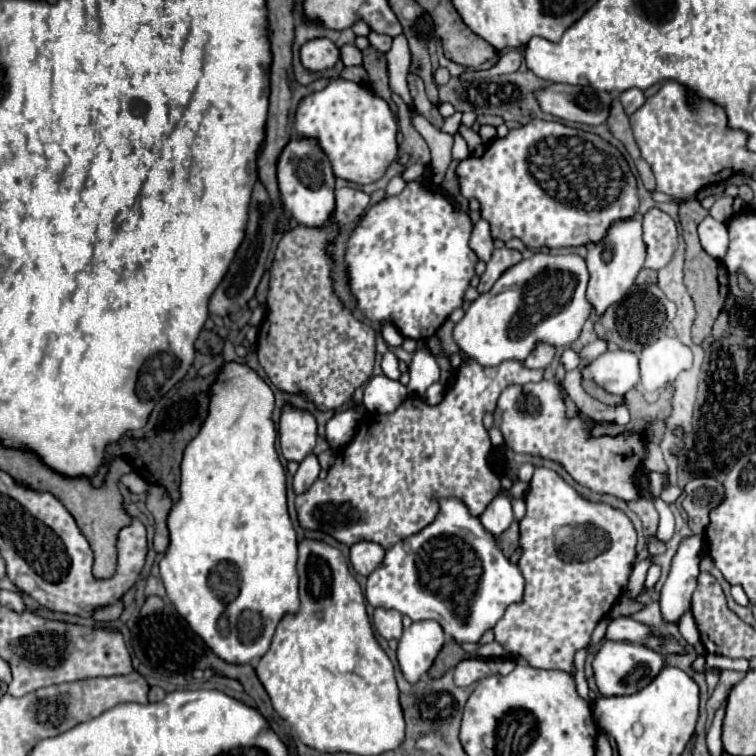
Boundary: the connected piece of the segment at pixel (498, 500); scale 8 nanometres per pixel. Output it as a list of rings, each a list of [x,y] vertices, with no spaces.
[[[501,493],[497,495],[491,505],[487,507],[487,511],[483,511],[483,515],[479,517],[481,519],[481,525],[485,527],[487,533],[491,533],[495,539],[505,531],[509,529],[509,525],[513,523],[513,511],[511,511],[511,499]]]

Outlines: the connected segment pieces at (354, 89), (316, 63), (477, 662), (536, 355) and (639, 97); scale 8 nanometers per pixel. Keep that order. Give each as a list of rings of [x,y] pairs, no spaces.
[[[345,79],[331,81],[325,89],[305,97],[295,113],[295,129],[299,137],[315,137],[331,159],[335,177],[357,185],[379,181],[387,167],[397,159],[397,121],[387,103],[367,85]]]
[[[311,39],[301,45],[301,65],[315,73],[323,69],[333,69],[339,61],[339,47],[329,39]]]
[[[471,657],[471,659],[463,659],[457,667],[455,667],[455,683],[459,687],[469,687],[471,683],[483,679],[489,675],[489,667],[483,659]]]
[[[539,343],[539,345],[535,347],[535,351],[533,351],[523,363],[525,363],[525,367],[529,367],[529,369],[545,369],[547,365],[551,365],[555,353],[557,353],[557,347],[555,347],[555,345]]]
[[[627,89],[621,93],[621,103],[625,107],[625,113],[631,115],[645,103],[645,95],[641,89]]]

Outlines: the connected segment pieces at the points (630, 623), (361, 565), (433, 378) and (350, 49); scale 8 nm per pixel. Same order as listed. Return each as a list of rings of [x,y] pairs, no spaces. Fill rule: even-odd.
[[[617,617],[617,619],[607,619],[607,631],[605,637],[611,641],[633,641],[633,643],[643,643],[659,653],[683,653],[681,645],[673,639],[667,639],[665,643],[657,637],[651,635],[651,629],[633,621],[631,617]]]
[[[361,541],[361,543],[355,543],[351,547],[351,565],[353,569],[359,573],[359,575],[371,575],[375,569],[379,569],[383,565],[383,559],[385,559],[385,549],[377,543],[371,543],[371,541]]]
[[[427,347],[421,351],[415,351],[415,357],[409,365],[409,375],[411,375],[411,381],[407,385],[407,391],[409,395],[419,395],[419,397],[423,397],[429,385],[440,380],[439,365],[436,358],[429,355]]]
[[[347,43],[347,45],[343,45],[341,47],[341,61],[343,61],[343,65],[361,65],[361,61],[363,61],[363,55],[361,55],[361,51],[355,47],[355,45],[351,45],[351,43]]]

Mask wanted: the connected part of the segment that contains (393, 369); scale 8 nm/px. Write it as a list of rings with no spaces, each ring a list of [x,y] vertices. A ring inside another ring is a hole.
[[[387,351],[383,355],[383,361],[381,361],[381,367],[383,367],[383,373],[389,377],[389,379],[399,379],[399,369],[397,369],[397,357],[393,355],[393,351]]]

